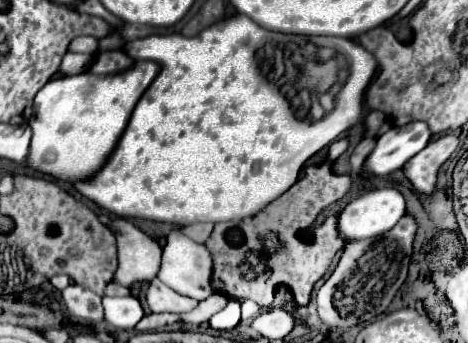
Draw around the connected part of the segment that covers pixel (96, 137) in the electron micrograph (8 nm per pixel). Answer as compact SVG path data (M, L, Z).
M138 60L132 68L110 76L84 72L50 80L34 98L34 116L30 118L32 140L22 166L68 184L92 178L114 152L136 102L156 74L158 64Z

